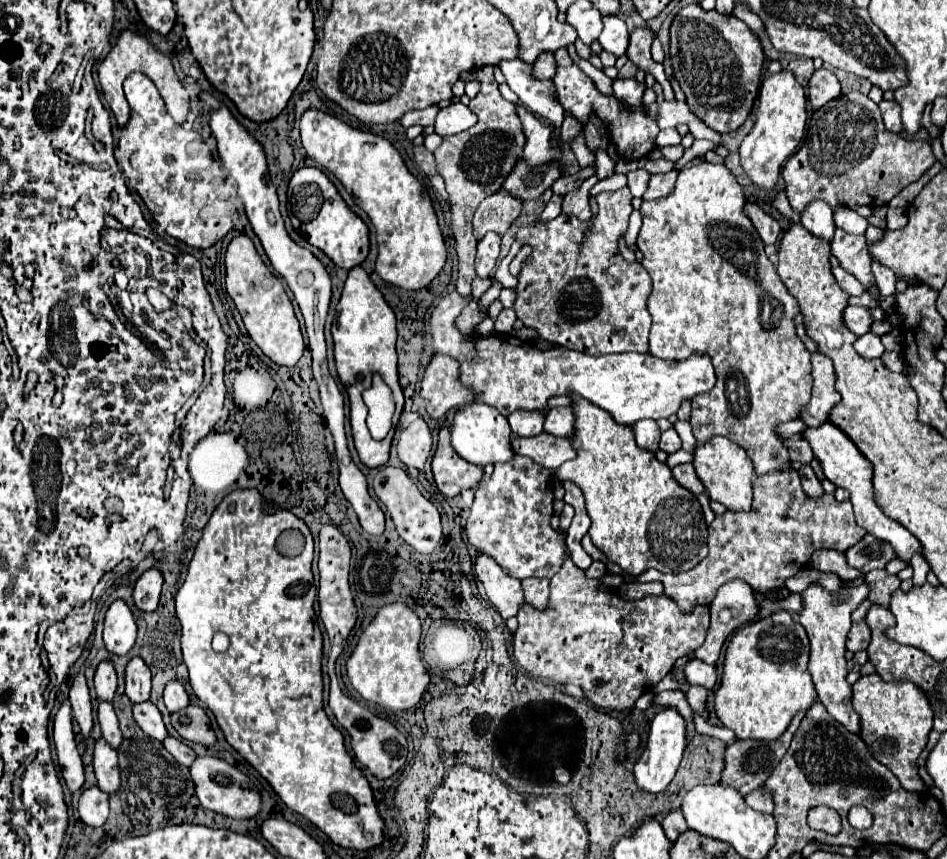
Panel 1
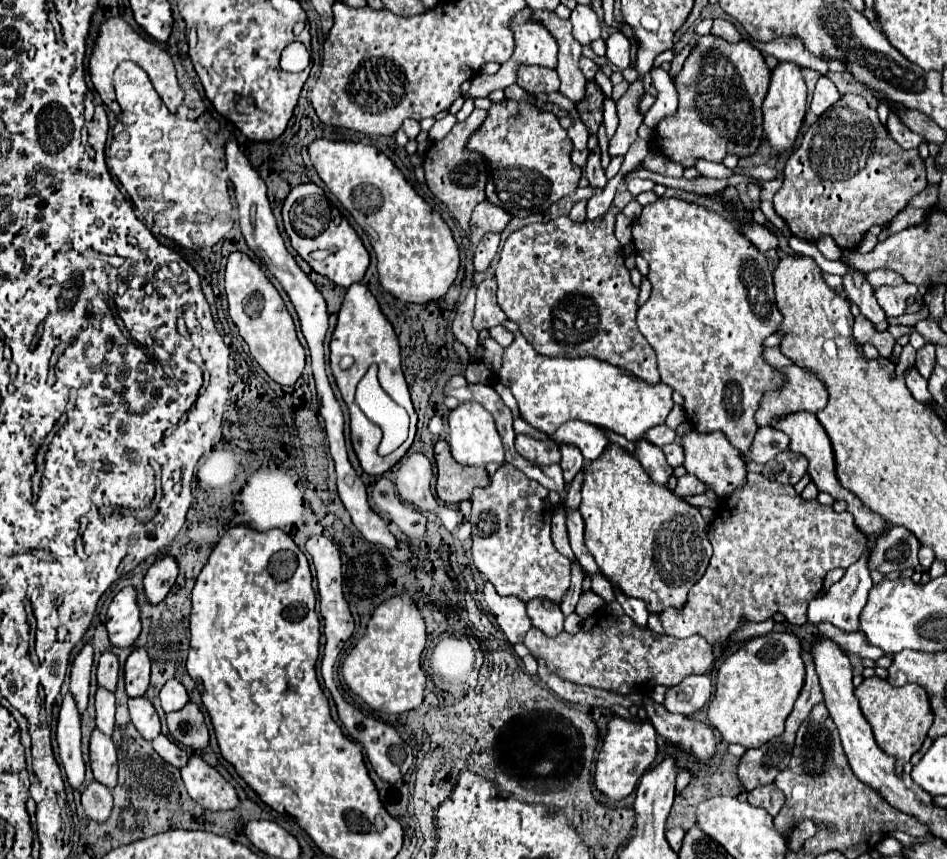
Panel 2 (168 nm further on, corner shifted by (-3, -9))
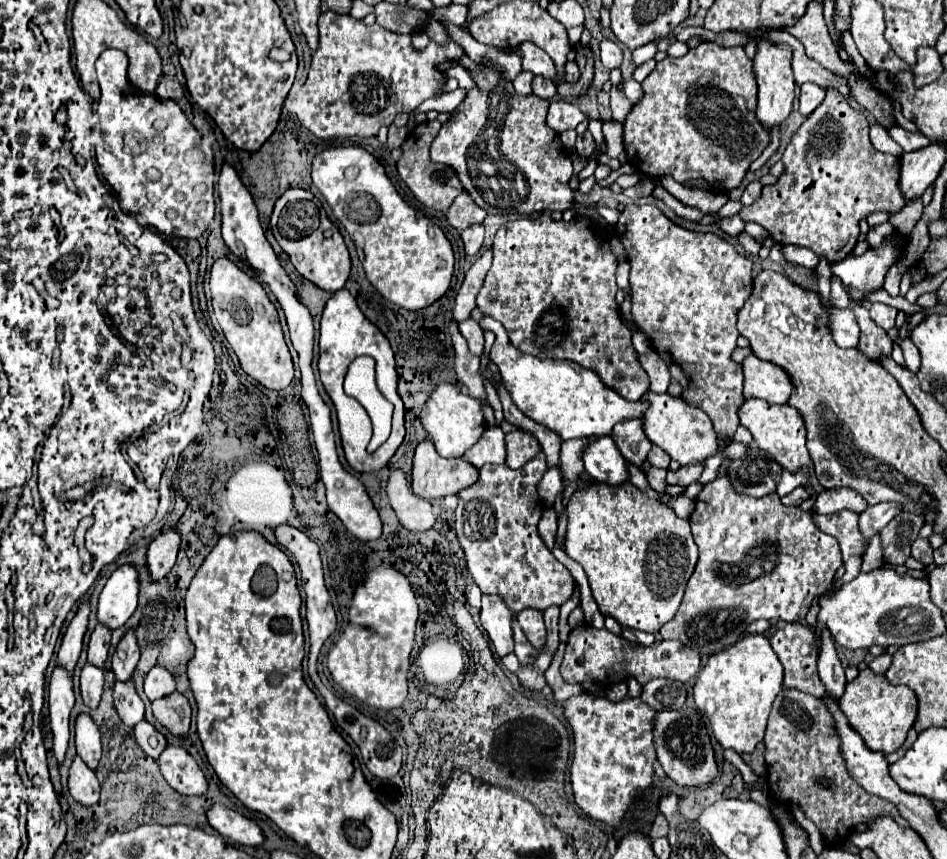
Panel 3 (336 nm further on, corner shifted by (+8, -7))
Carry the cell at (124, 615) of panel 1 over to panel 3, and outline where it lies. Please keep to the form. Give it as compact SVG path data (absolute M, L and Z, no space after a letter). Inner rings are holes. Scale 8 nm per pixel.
M132 564L118 566L100 594L98 620L112 630L120 628L136 610L138 586L138 568Z

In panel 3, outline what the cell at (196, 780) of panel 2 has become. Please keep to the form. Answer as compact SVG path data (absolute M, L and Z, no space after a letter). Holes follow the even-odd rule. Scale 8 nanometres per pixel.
M168 744L158 758L166 782L184 796L200 796L206 792L206 778L194 758L182 748Z

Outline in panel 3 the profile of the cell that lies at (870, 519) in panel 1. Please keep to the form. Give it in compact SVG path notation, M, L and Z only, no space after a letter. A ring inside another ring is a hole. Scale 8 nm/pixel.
M748 398L744 400L744 404L738 408L738 420L740 420L740 426L748 428L750 434L754 436L754 442L758 448L766 450L772 454L772 458L788 468L790 472L802 468L802 466L810 466L810 474L812 474L812 490L816 494L824 492L824 488L818 484L814 472L812 472L812 460L810 460L810 454L808 454L808 448L806 448L806 428L804 428L804 420L800 416L800 412L788 404L782 404L782 406L768 406L766 400L758 400L758 398Z

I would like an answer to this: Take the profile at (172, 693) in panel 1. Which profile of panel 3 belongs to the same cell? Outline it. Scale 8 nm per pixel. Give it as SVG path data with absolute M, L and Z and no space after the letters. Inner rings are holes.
M154 666L148 674L146 674L146 680L144 680L144 694L148 696L150 702L170 694L176 690L176 684L174 684L174 676L162 668L162 666Z

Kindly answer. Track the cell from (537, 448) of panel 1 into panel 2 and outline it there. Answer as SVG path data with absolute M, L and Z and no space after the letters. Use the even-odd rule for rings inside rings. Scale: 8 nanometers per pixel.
M517 434L515 438L515 450L527 458L529 462L537 464L537 466L549 466L549 464L559 464L559 446L549 440L549 438L543 438L543 440L535 440L531 436L525 436L525 434Z

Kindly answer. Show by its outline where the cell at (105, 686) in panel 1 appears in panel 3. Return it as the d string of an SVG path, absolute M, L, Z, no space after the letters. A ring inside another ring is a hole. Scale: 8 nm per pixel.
M98 624L90 636L90 646L88 646L88 662L102 668L106 658L108 658L108 648L110 648L110 634L112 630L104 628L104 624Z

